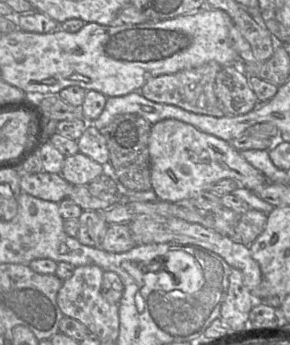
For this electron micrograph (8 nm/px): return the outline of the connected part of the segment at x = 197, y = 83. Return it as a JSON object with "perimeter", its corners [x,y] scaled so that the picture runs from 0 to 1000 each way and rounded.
{"perimeter":[[[707,186],[597,214],[552,217],[514,229],[479,267],[524,296],[610,307],[679,330],[772,339],[779,325],[741,275],[741,226],[759,197],[748,186]]]}

